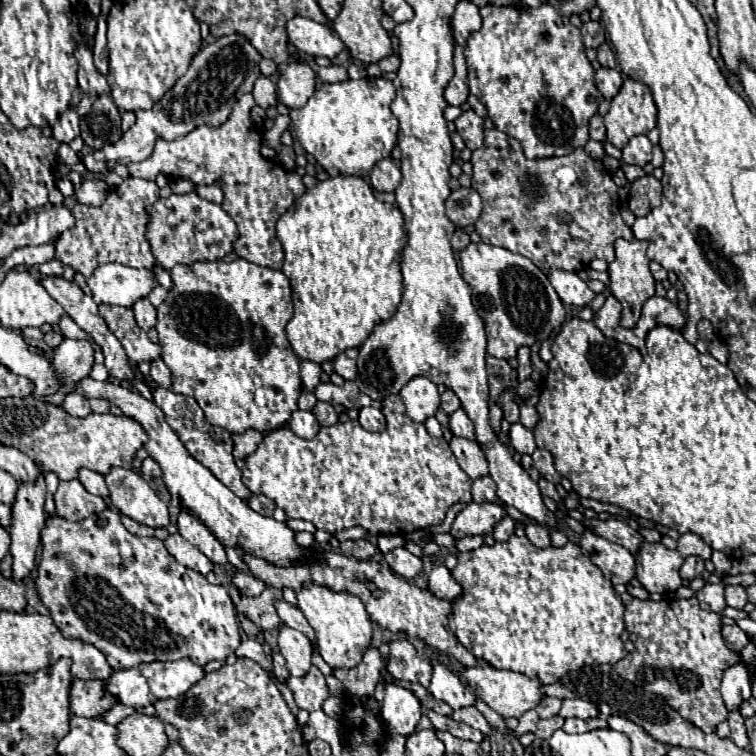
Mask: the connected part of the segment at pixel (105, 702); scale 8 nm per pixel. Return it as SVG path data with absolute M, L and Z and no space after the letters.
M74 679L70 687L70 713L80 717L98 717L108 711L116 699L104 691L106 681Z

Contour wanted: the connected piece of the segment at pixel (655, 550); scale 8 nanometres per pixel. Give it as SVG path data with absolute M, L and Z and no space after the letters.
M644 543L636 553L636 579L648 593L674 593L682 585L678 575L682 563L678 551L666 549L662 543Z

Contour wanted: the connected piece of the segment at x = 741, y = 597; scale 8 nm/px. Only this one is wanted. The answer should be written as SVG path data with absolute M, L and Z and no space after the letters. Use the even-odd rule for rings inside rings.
M728 585L728 587L724 587L724 591L726 591L726 603L728 603L730 607L734 607L734 609L744 609L744 605L746 605L746 601L748 601L744 587L740 587L740 585Z

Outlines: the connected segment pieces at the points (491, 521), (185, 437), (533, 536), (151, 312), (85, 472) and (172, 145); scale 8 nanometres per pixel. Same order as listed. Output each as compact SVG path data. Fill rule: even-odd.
M468 503L452 523L450 533L456 539L468 535L488 535L502 517L506 517L506 511L500 503Z
M162 387L152 391L152 395L154 395L154 403L164 411L166 423L180 435L180 441L184 443L188 453L196 461L200 461L204 467L208 467L212 471L212 475L218 481L222 481L234 495L238 495L240 499L250 499L252 491L248 491L248 487L242 483L242 471L238 469L238 465L234 463L234 457L232 457L232 447L234 447L232 433L222 427L210 425L202 413L202 409L198 407L198 403L188 395L178 395L178 393L162 389Z
M528 523L526 525L526 537L530 539L532 545L536 547L548 547L550 545L550 531L544 527L544 525L538 525L538 523Z
M138 299L134 305L132 305L132 311L134 311L134 319L136 323L148 331L156 325L156 309L154 305L148 301L148 299Z
M80 469L80 477L78 479L80 479L80 483L84 483L88 493L100 495L102 499L108 499L108 487L106 487L106 481L104 481L104 475L94 473L90 469Z
M248 93L238 99L232 115L220 127L196 127L186 137L176 141L158 139L154 153L140 163L130 163L128 171L132 177L154 181L158 175L190 179L194 185L220 183L224 191L222 207L238 225L238 239L234 243L234 253L250 263L282 269L284 251L276 237L276 221L280 215L300 197L306 187L298 173L286 171L282 165L274 165L260 153L260 131L250 119L250 109L254 107L254 97ZM230 155L240 155L230 163Z

